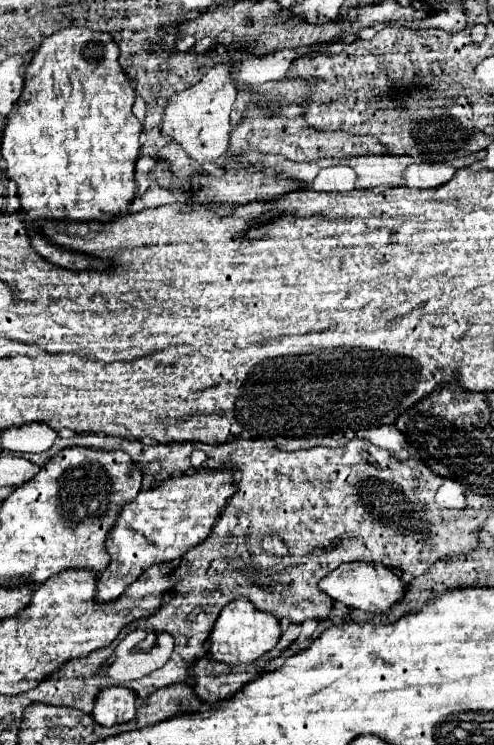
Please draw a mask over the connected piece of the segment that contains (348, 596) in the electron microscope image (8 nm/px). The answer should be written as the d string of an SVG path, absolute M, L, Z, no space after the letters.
M345 563L335 571L331 571L325 579L321 579L319 589L347 607L371 613L387 611L393 603L397 603L405 595L405 583L399 579L399 575L395 575L381 563Z

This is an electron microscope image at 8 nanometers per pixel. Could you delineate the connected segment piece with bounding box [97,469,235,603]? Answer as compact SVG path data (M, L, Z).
M231 469L197 471L175 479L169 477L153 489L139 491L131 503L125 503L105 541L111 563L99 577L97 601L111 603L151 565L181 559L191 547L205 541L227 499L235 493L233 483Z

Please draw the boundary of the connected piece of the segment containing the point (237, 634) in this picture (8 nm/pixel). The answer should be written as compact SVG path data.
M235 597L229 605L223 607L213 631L211 631L211 647L209 647L209 657L221 663L227 663L231 667L239 663L253 663L267 651L271 651L281 637L281 627L279 621L265 613L259 611L253 603L249 603L247 597Z

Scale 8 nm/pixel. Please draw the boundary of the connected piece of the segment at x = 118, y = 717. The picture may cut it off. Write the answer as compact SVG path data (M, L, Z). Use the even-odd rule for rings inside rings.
M105 687L97 693L93 719L103 727L113 727L119 723L127 723L135 717L135 693L127 687Z

